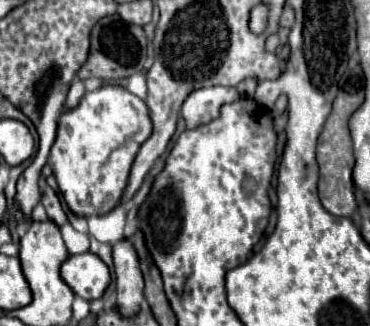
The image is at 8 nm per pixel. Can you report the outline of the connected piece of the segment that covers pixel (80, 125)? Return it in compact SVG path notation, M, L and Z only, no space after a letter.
M107 84L85 92L73 110L61 114L49 164L53 166L59 192L75 216L101 216L119 206L131 164L151 130L147 104L123 86Z

